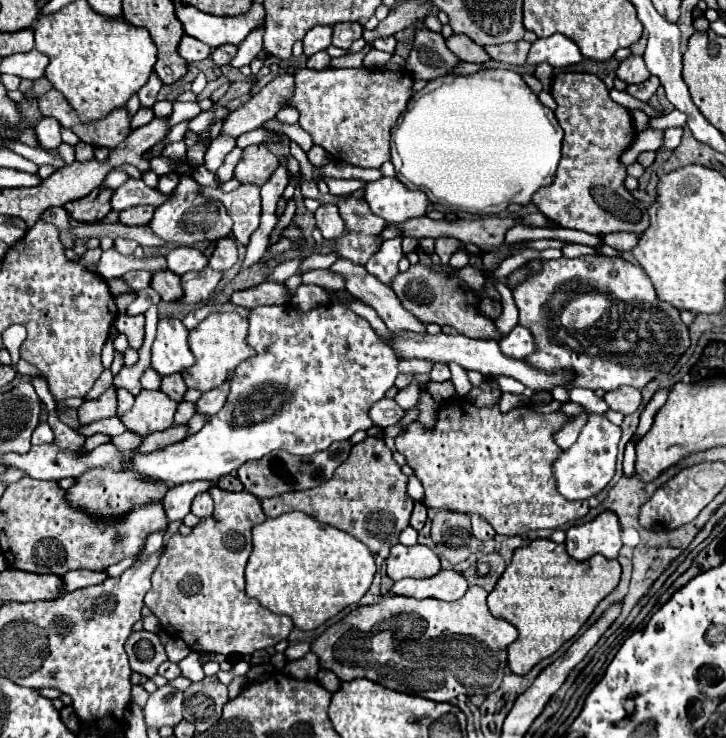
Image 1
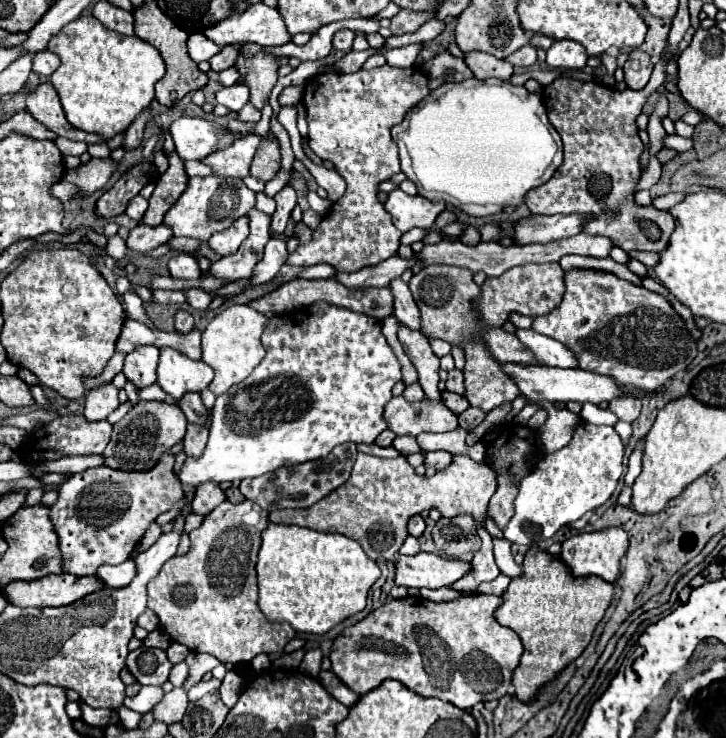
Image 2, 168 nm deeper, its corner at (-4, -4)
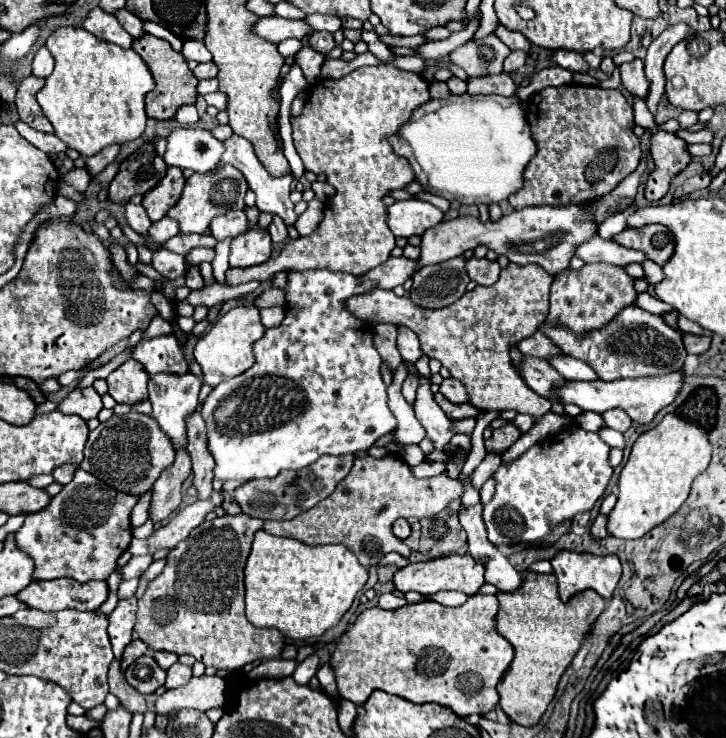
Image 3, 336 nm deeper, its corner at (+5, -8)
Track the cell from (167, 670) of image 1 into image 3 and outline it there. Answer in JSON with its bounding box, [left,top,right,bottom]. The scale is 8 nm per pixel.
[165,662,191,688]

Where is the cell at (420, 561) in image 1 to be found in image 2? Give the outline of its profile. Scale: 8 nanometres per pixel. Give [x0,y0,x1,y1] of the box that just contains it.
[396,552,470,588]

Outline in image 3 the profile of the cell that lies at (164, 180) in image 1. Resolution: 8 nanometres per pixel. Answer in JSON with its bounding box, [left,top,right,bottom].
[143,166,185,222]

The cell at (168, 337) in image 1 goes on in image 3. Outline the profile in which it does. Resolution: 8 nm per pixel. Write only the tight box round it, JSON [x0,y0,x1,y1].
[149,372,201,450]

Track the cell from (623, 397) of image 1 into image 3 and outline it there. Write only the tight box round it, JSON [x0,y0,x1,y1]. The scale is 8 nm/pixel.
[603,410,631,432]

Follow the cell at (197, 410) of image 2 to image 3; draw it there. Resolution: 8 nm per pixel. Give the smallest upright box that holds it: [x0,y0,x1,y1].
[187,412,213,500]

